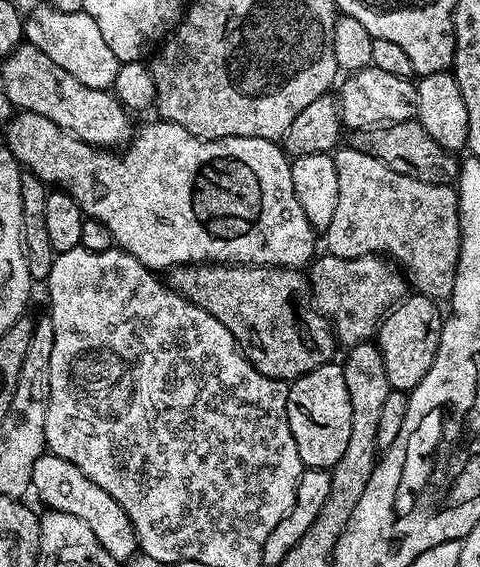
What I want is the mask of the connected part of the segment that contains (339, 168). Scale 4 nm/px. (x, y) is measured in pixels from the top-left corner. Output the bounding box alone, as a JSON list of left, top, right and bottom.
[323,147,461,299]

